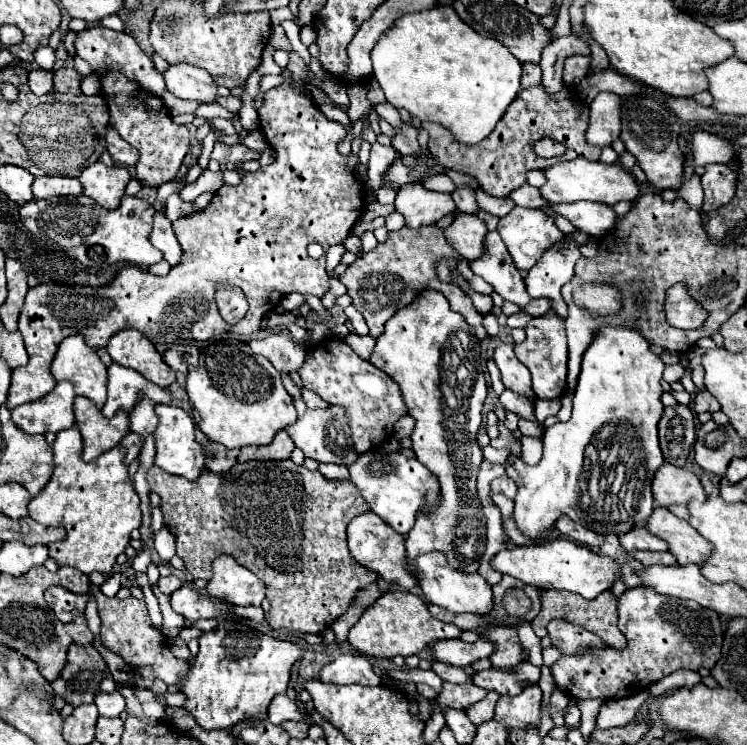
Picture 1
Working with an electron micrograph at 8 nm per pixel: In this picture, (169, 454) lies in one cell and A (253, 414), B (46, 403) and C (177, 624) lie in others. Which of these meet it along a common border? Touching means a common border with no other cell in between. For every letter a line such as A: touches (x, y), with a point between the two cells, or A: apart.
A: touches (192, 418)
B: apart
C: apart

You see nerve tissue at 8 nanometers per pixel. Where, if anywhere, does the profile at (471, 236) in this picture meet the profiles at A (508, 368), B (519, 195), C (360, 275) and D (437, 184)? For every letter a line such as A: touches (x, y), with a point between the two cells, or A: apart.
A: apart
B: apart
C: touches (452, 245)
D: apart

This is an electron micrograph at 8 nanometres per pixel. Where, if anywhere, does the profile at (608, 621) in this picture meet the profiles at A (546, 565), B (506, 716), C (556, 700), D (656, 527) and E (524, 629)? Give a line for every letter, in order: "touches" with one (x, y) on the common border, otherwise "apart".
A: touches (576, 593)
B: apart
C: apart
D: apart
E: touches (534, 630)

